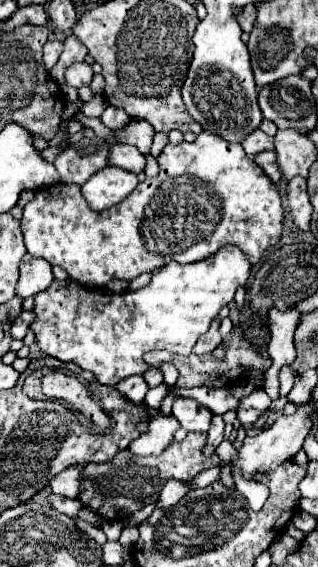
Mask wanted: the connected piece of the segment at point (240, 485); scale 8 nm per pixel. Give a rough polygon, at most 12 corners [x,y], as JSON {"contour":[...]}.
{"contour":[[233,472],[238,492],[258,512],[268,498],[268,486]]}

